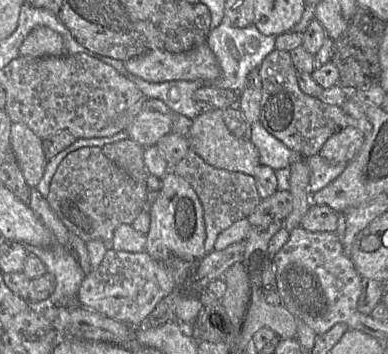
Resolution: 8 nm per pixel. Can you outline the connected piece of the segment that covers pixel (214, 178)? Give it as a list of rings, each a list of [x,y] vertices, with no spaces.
[[[191,148],[174,167],[170,167],[170,170],[183,178],[199,199],[205,228],[204,249],[206,253],[213,250],[215,240],[220,232],[236,221],[246,218],[261,201],[254,177],[241,172],[213,167]]]

